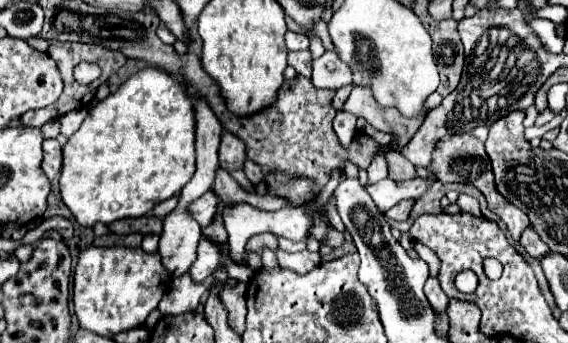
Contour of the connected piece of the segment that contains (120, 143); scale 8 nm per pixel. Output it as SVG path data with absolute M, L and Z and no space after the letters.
M145 68L129 76L117 92L109 94L89 110L81 128L63 146L63 170L59 178L61 198L79 224L93 226L95 222L109 224L119 218L145 216L157 202L181 192L195 170L193 102L195 100L185 92L185 86L177 78L157 68Z

